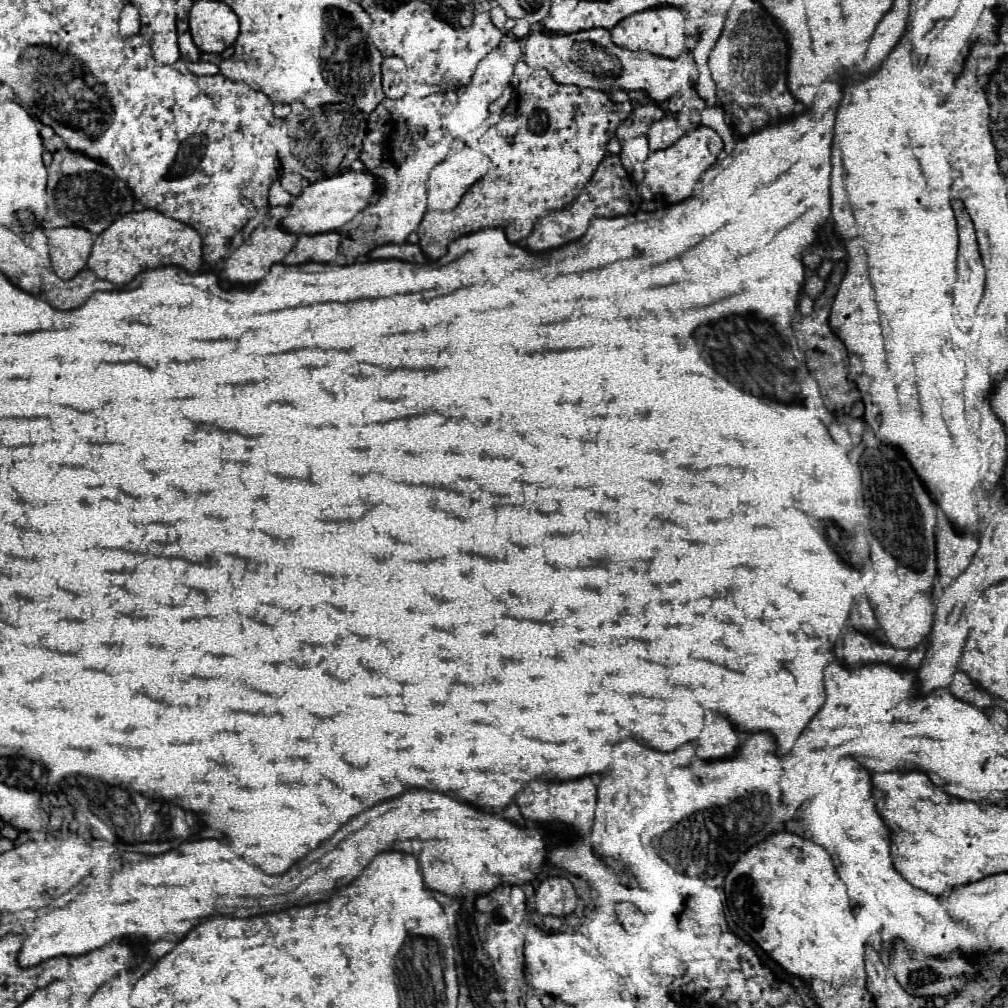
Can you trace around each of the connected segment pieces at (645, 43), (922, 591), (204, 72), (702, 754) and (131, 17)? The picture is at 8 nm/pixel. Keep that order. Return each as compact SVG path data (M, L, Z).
M653 8L627 16L613 30L613 42L625 50L643 50L663 58L679 58L685 48L685 16L677 8Z
M867 430L861 446L853 452L861 478L865 504L865 528L871 544L871 560L877 570L867 596L887 644L897 650L913 650L931 634L935 618L935 584L939 578L939 510L921 488L915 472L897 450L885 446L881 438Z
M189 62L185 64L193 74L201 74L201 76L213 76L219 72L219 66L213 62Z
M719 720L703 730L703 740L697 748L697 758L711 762L711 760L727 760L737 756L741 740L737 732L731 728L727 720Z
M127 4L121 12L119 18L119 30L121 34L135 34L139 30L139 20L137 20L137 10L133 4Z

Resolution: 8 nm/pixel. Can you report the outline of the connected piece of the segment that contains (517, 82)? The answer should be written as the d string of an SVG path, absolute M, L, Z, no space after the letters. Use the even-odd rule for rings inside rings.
M519 60L517 64L515 64L515 70L513 70L513 80L511 80L511 84L515 86L515 88L519 88L521 84L525 84L527 80L529 80L529 76L531 76L533 72L531 72L531 68L523 62L523 60Z

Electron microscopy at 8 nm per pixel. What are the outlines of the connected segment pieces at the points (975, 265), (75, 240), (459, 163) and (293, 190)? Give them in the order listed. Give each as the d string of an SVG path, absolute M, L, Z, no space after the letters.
M961 200L951 202L955 210L955 218L959 224L959 258L957 258L957 284L953 292L953 302L959 308L965 302L971 302L979 290L983 290L985 270L981 266L973 224L967 216L967 210Z
M55 228L47 232L51 262L63 280L71 280L89 260L93 238L83 228Z
M463 148L449 154L437 164L425 182L427 202L431 210L451 210L457 206L469 186L485 176L489 170L487 156L479 150Z
M285 172L285 174L283 174L281 184L283 184L285 192L289 192L289 196L291 196L291 198L293 198L293 196L297 196L297 194L301 192L301 188L303 188L303 180L301 180L299 176L295 176L295 174L289 174L289 172Z

